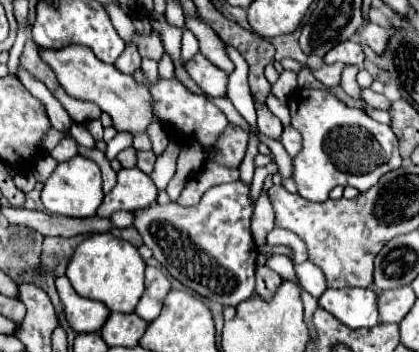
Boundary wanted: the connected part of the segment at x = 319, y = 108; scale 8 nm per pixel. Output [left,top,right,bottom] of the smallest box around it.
[287,90,401,202]

